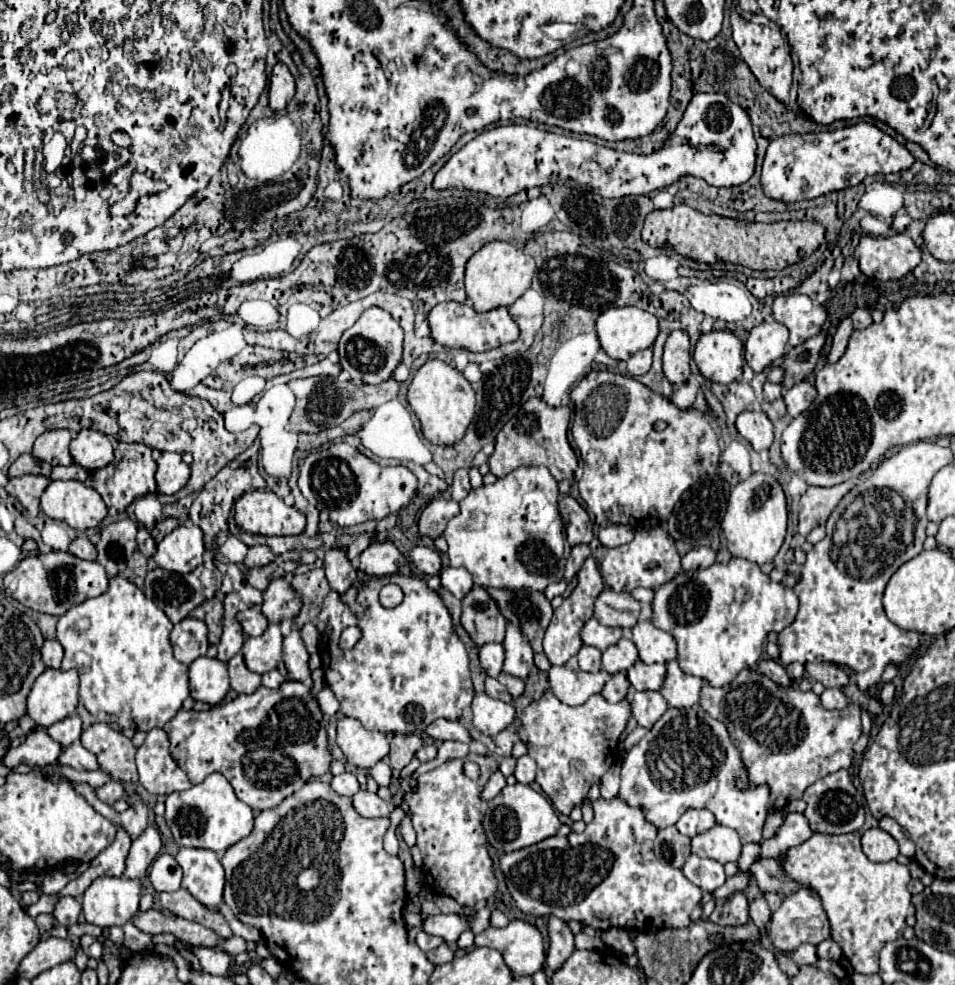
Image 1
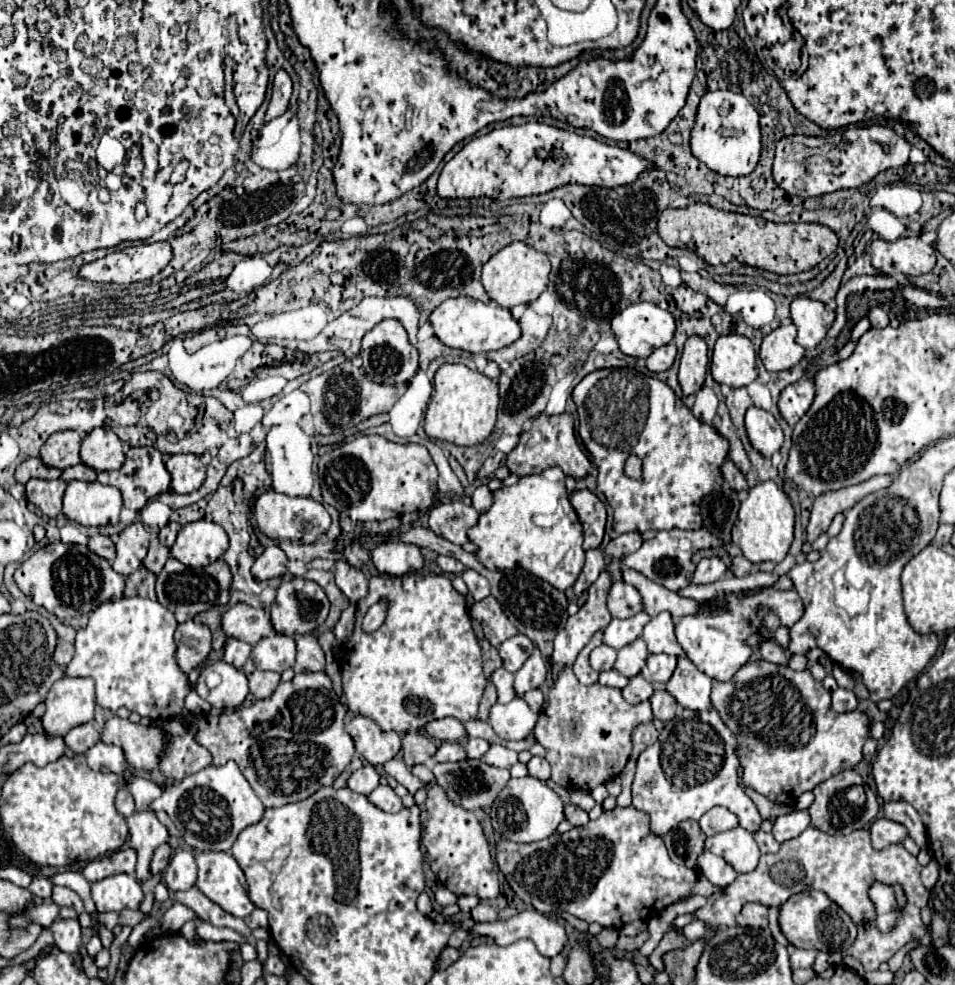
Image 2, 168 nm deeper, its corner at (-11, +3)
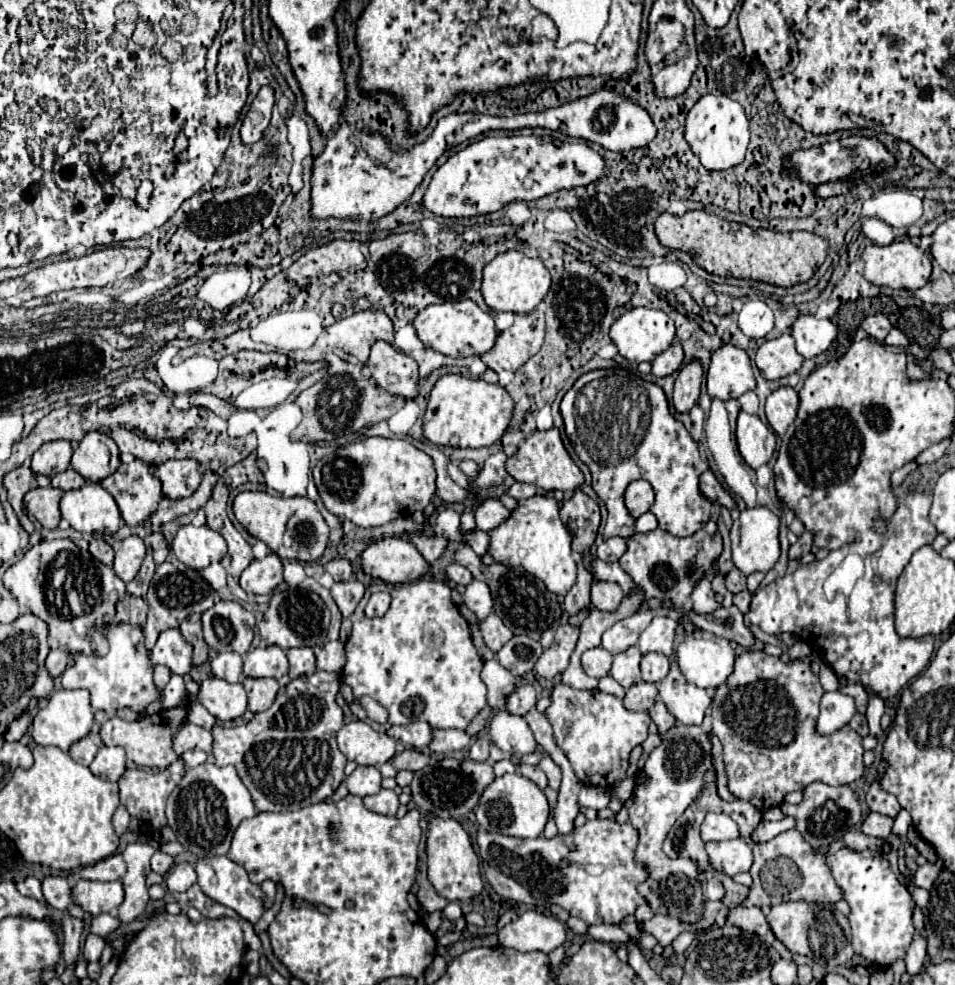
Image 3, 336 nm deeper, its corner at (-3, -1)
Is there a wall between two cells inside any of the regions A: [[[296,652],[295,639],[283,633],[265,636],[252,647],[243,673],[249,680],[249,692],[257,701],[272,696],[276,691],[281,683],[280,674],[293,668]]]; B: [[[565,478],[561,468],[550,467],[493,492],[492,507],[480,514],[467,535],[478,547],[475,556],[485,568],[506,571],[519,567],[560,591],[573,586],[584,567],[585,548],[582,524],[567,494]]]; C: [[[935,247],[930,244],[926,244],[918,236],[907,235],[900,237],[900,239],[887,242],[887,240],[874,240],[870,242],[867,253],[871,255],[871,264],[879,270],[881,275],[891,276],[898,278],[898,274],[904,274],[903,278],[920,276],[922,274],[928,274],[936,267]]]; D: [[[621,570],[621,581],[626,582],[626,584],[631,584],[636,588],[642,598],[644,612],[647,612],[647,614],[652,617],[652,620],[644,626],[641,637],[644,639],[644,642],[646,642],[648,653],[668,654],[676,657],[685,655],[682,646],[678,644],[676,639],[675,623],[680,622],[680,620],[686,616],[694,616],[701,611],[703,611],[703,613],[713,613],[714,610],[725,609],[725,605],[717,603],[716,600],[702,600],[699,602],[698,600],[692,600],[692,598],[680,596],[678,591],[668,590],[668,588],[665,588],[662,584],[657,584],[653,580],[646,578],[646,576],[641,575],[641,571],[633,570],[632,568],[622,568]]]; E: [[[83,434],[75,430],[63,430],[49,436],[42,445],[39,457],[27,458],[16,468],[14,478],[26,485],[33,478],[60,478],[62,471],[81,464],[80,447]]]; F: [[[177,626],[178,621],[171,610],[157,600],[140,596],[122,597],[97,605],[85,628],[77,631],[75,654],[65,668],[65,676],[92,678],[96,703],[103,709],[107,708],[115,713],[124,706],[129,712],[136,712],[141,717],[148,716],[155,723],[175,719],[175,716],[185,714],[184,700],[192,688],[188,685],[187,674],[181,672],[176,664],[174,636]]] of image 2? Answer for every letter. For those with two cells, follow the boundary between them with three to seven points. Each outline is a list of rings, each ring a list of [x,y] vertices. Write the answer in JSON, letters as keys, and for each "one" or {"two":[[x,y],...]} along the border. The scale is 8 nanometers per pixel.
{"A":{"two":[[249,658],[260,669],[280,673]]},"B":"one","C":"one","D":{"two":[[652,617],[660,611],[666,610],[674,623]]},"E":{"two":[[39,456],[46,464],[63,470]]},"F":"one"}

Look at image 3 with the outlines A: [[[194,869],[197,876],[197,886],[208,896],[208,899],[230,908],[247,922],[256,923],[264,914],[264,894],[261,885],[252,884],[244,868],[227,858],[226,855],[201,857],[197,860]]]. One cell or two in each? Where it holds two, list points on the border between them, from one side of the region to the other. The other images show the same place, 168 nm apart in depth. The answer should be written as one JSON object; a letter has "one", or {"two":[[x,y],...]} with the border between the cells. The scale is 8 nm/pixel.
{"A":"one"}

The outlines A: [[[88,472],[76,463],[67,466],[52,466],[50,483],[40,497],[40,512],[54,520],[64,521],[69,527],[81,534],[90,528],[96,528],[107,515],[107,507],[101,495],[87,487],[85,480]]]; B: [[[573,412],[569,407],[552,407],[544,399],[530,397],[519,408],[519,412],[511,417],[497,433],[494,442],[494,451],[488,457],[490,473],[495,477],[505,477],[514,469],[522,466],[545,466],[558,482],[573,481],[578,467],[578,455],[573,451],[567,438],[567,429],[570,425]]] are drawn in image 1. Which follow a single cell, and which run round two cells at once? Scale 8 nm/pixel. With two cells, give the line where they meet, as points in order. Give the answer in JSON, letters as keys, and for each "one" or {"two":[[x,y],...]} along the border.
{"A":{"two":[[50,480],[76,479],[84,482]]},"B":"one"}

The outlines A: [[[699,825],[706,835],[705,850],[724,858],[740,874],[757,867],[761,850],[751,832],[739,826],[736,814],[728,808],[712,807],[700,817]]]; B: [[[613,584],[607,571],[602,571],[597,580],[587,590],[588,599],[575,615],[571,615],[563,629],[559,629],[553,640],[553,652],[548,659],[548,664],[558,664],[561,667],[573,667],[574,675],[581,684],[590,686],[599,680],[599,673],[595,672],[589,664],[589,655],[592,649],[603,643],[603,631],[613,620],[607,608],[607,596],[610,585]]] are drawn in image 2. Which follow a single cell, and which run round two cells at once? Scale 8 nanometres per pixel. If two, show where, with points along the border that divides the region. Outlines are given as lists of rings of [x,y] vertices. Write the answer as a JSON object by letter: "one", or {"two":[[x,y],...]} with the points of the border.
{"A":{"two":[[738,826],[722,831],[706,837]]},"B":{"two":[[602,631],[597,631],[581,648],[573,661],[573,666]]}}

